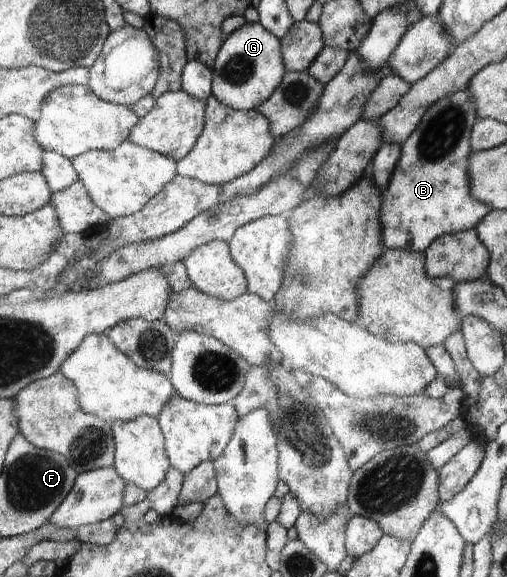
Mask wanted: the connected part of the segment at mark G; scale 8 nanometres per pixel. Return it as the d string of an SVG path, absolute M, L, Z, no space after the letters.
M246 22L226 36L211 70L212 96L222 104L237 110L255 110L276 90L284 79L285 66L280 39L260 22Z

